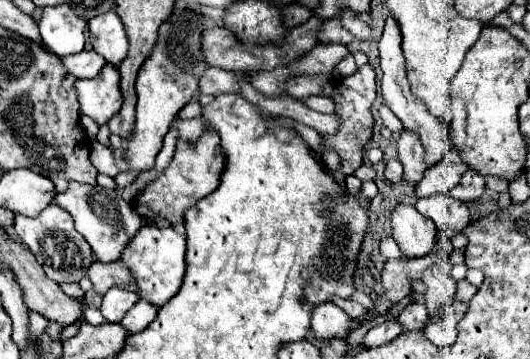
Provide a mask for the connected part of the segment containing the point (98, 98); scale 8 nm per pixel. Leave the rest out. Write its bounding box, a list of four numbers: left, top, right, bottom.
[77,65,121,125]

